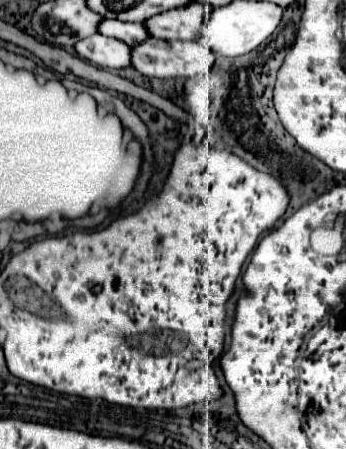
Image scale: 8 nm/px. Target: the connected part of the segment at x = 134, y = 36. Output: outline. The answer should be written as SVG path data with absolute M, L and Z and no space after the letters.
M103 19L97 31L101 35L121 39L123 43L129 43L129 45L137 45L149 37L141 23L127 23L127 21L115 21L115 19Z

